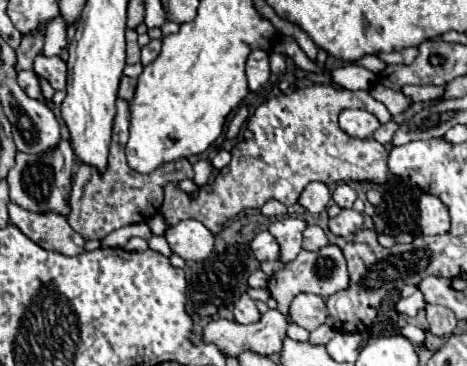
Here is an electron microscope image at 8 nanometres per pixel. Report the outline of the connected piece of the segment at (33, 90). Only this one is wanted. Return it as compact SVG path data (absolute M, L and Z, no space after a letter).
M21 71L17 75L17 83L21 85L21 89L25 89L25 93L33 99L41 99L41 89L39 89L39 81L37 75L33 71Z

